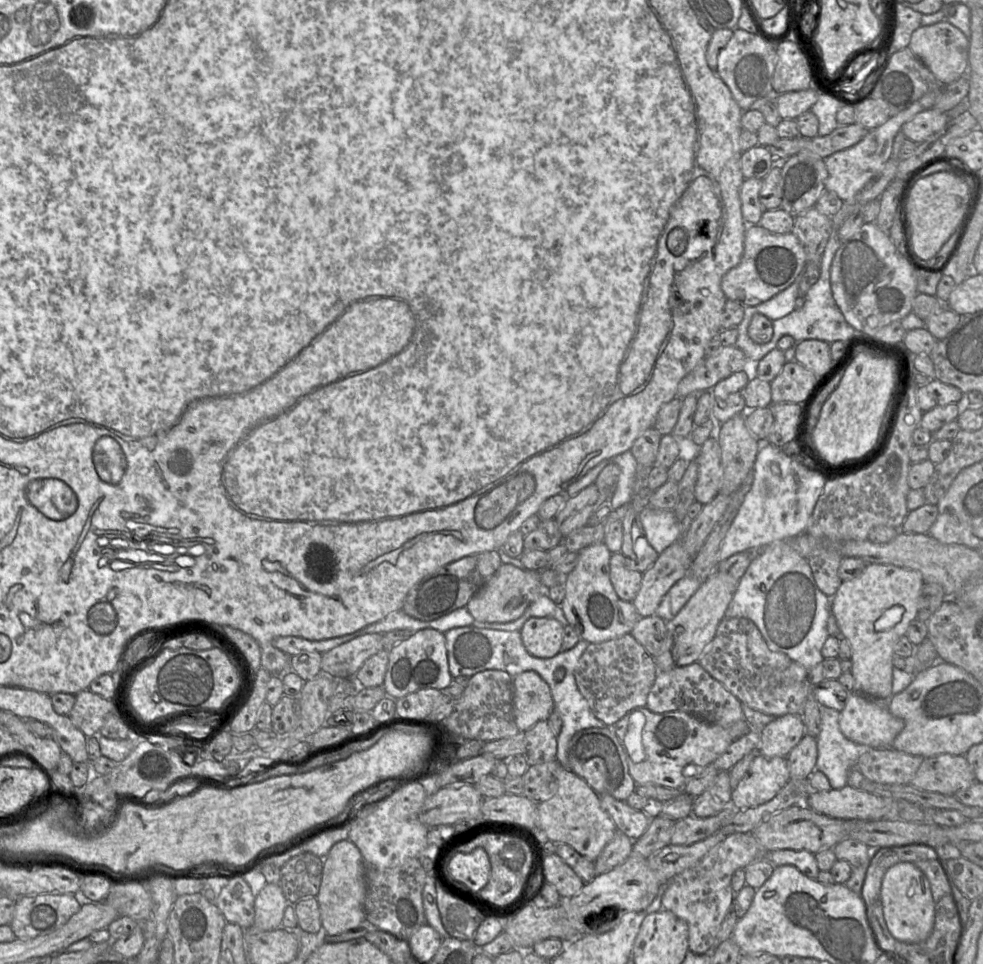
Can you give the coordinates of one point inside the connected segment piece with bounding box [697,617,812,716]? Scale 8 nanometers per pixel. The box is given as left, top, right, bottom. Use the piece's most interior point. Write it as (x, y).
(737, 656)

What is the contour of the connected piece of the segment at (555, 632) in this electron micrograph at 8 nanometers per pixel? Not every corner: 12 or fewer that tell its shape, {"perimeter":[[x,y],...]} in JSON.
{"perimeter":[[531,617],[520,630],[537,658],[562,651],[564,626],[554,618]]}

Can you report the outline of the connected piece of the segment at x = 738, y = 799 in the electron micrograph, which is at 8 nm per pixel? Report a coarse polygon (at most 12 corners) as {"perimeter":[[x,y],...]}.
{"perimeter":[[756,752],[731,793],[734,809],[771,800],[788,782],[786,757]]}

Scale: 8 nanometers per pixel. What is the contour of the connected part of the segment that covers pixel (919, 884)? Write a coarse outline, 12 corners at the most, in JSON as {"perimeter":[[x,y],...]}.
{"perimeter":[[912,862],[885,873],[880,890],[891,935],[920,943],[935,902]]}

